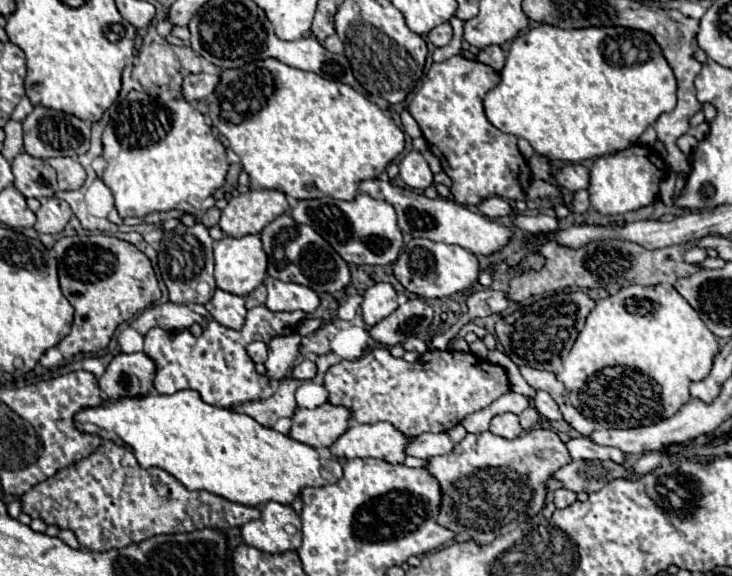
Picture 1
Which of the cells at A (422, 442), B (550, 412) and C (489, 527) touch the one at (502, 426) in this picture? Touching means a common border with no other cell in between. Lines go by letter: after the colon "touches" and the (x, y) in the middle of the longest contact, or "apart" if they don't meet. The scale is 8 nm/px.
A: apart
B: apart
C: touches (503, 437)

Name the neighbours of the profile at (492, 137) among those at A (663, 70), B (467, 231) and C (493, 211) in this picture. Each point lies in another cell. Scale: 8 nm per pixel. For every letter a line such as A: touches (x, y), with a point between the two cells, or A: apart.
A: touches (485, 113)
B: touches (458, 202)
C: touches (497, 196)

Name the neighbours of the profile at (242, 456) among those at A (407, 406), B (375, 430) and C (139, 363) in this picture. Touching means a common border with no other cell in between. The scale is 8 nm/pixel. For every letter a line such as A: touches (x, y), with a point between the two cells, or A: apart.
A: apart
B: touches (336, 458)
C: touches (129, 397)

